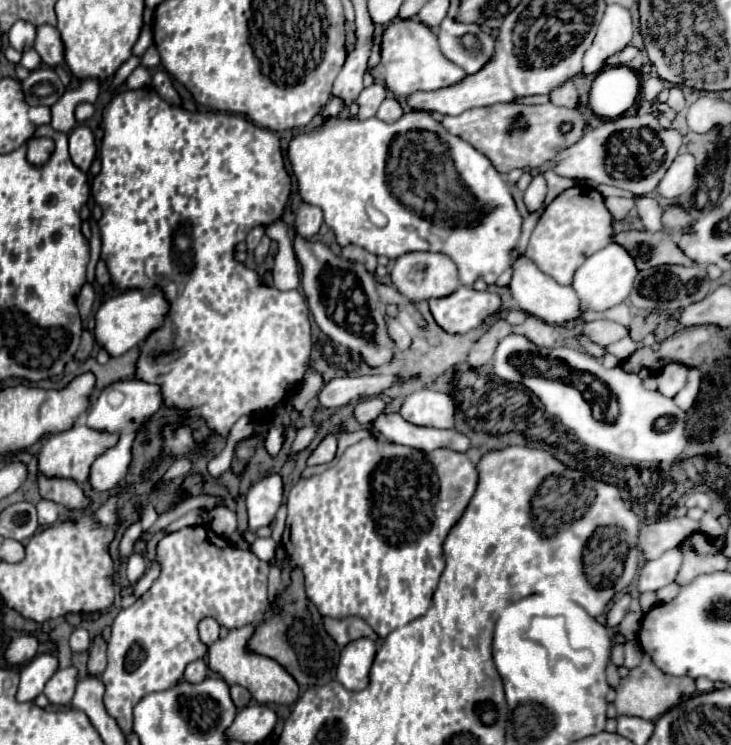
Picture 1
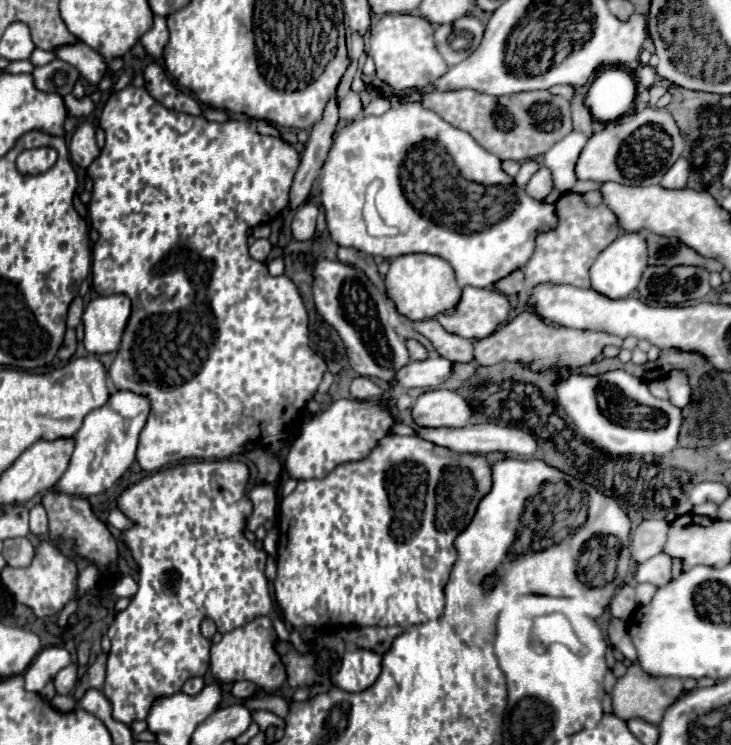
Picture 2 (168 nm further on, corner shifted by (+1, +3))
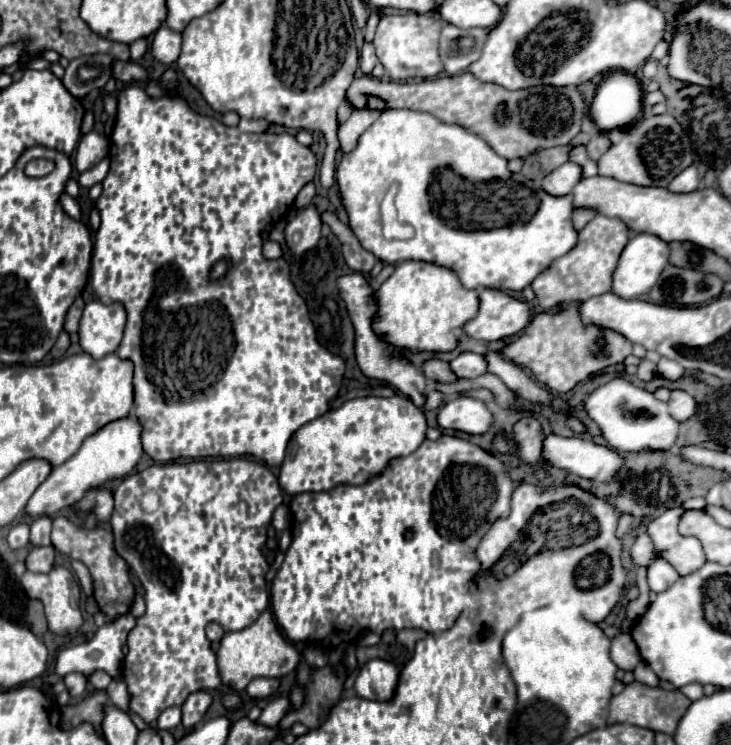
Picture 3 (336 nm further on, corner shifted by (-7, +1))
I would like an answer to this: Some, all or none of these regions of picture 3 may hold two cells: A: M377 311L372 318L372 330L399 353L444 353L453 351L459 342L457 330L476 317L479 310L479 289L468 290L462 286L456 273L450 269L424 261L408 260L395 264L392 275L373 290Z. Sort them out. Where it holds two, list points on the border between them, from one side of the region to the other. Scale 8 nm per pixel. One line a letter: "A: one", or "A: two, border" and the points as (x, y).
A: one

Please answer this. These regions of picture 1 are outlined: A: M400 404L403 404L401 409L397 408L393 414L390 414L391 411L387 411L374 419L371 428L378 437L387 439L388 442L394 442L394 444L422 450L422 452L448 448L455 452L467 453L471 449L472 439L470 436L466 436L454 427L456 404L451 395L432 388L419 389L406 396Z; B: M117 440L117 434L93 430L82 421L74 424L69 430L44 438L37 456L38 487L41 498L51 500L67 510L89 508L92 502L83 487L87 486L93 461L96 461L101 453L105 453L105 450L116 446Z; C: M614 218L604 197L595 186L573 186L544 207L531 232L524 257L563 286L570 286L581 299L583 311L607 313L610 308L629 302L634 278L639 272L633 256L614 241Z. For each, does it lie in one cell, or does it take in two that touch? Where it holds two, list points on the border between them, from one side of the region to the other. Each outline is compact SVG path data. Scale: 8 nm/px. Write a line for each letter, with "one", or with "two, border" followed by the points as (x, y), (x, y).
A: two, border (395, 411), (417, 425), (438, 428), (454, 427)
B: two, border (39, 476), (42, 474), (46, 477), (72, 479), (83, 486)
C: two, border (613, 241), (593, 253), (574, 272), (572, 284)

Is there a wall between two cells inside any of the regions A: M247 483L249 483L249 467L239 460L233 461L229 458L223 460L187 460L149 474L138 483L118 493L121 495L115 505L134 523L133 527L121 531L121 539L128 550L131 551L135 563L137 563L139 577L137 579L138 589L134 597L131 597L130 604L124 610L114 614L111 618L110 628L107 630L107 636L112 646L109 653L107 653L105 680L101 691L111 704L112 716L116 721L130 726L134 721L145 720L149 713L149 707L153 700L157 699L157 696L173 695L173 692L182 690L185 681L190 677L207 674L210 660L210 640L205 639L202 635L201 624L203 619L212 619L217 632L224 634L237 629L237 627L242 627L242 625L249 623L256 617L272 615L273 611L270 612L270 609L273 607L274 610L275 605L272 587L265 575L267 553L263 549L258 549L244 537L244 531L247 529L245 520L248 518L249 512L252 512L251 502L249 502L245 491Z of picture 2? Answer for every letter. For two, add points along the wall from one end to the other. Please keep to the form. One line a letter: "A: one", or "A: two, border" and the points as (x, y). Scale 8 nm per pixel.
A: one

